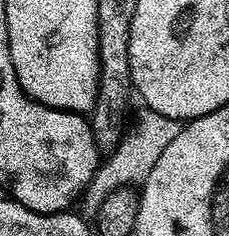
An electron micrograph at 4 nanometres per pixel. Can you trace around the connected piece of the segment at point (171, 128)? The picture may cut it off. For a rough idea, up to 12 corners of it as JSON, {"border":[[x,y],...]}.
{"border":[[142,110],[77,202],[94,220],[109,193],[144,184],[182,120]]}

